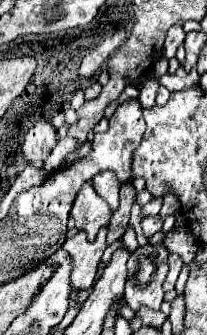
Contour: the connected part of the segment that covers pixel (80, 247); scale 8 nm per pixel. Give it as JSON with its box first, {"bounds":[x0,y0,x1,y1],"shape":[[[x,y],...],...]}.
{"bounds":[63,226,107,288],"shape":[[[107,226],[101,228],[101,232],[97,234],[97,238],[93,242],[87,240],[85,232],[77,232],[73,238],[67,238],[63,248],[69,252],[69,256],[73,258],[73,272],[71,272],[71,288],[91,288],[95,274],[97,274],[97,266],[101,262],[101,256],[107,248],[105,242],[107,236]]]}

